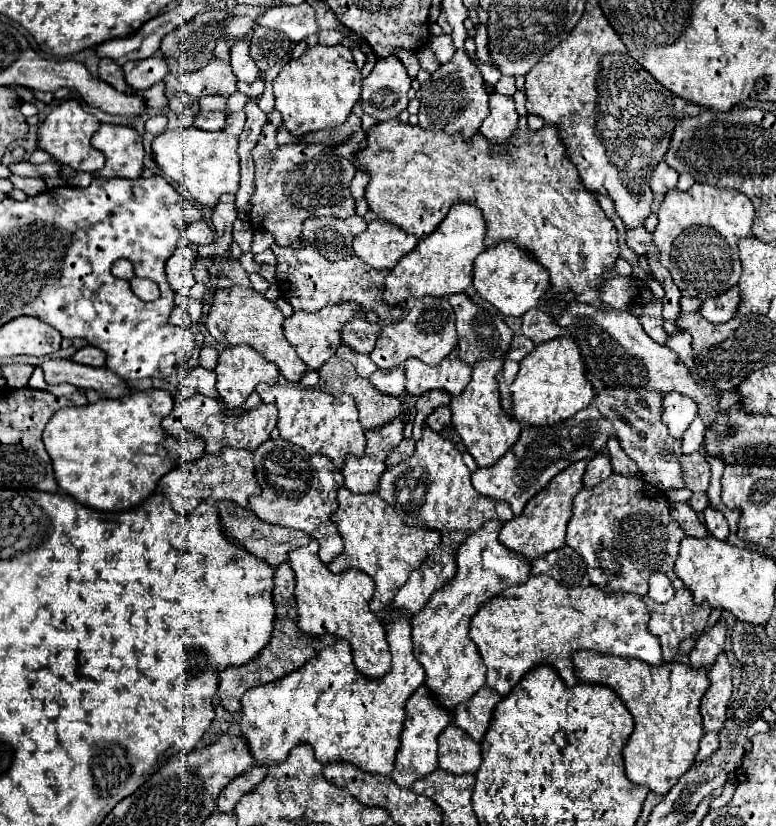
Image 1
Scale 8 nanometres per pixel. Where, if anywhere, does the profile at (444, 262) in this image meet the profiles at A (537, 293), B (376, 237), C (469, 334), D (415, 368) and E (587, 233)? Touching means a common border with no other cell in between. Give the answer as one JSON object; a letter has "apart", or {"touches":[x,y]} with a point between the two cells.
{"A":{"touches":[473,263]},"B":{"touches":[406,254]},"C":{"touches":[455,293]},"D":"apart","E":{"touches":[469,204]}}

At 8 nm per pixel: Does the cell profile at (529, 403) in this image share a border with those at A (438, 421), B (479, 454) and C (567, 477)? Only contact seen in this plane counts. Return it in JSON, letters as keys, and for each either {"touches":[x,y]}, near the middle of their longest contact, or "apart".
{"A":"apart","B":{"touches":[515,419]},"C":"apart"}

